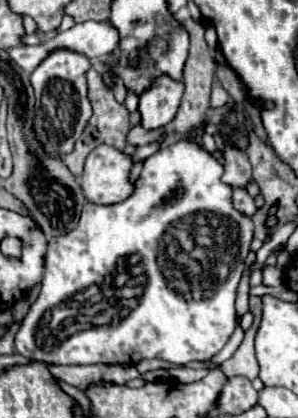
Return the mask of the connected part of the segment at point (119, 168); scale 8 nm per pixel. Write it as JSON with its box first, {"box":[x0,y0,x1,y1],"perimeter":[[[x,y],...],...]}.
{"box":[81,145,133,205],"perimeter":[[[109,145],[95,147],[85,161],[85,171],[81,177],[83,195],[97,205],[125,201],[133,191],[133,185],[129,183],[131,167],[133,161],[129,155],[123,155]]]}

